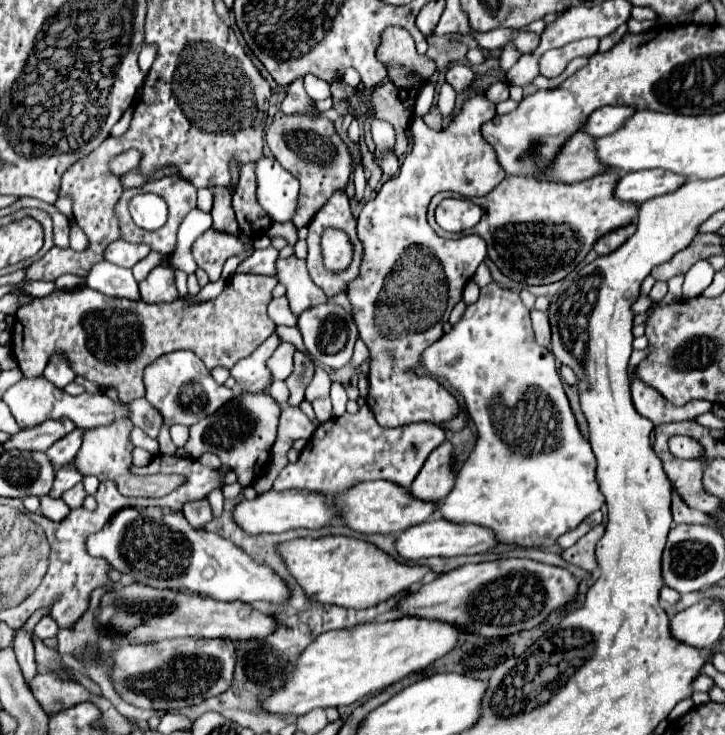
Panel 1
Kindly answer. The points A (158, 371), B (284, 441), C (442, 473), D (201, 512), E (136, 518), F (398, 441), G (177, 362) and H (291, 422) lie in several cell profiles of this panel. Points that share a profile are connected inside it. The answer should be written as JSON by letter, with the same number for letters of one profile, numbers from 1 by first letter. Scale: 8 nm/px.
{"A":1,"B":2,"C":3,"D":4,"E":5,"F":6,"G":1,"H":2}

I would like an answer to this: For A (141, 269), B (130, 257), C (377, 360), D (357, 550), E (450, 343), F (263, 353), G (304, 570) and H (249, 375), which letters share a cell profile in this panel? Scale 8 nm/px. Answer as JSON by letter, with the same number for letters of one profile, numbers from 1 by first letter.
{"A":1,"B":2,"C":3,"D":4,"E":5,"F":6,"G":4,"H":6}

